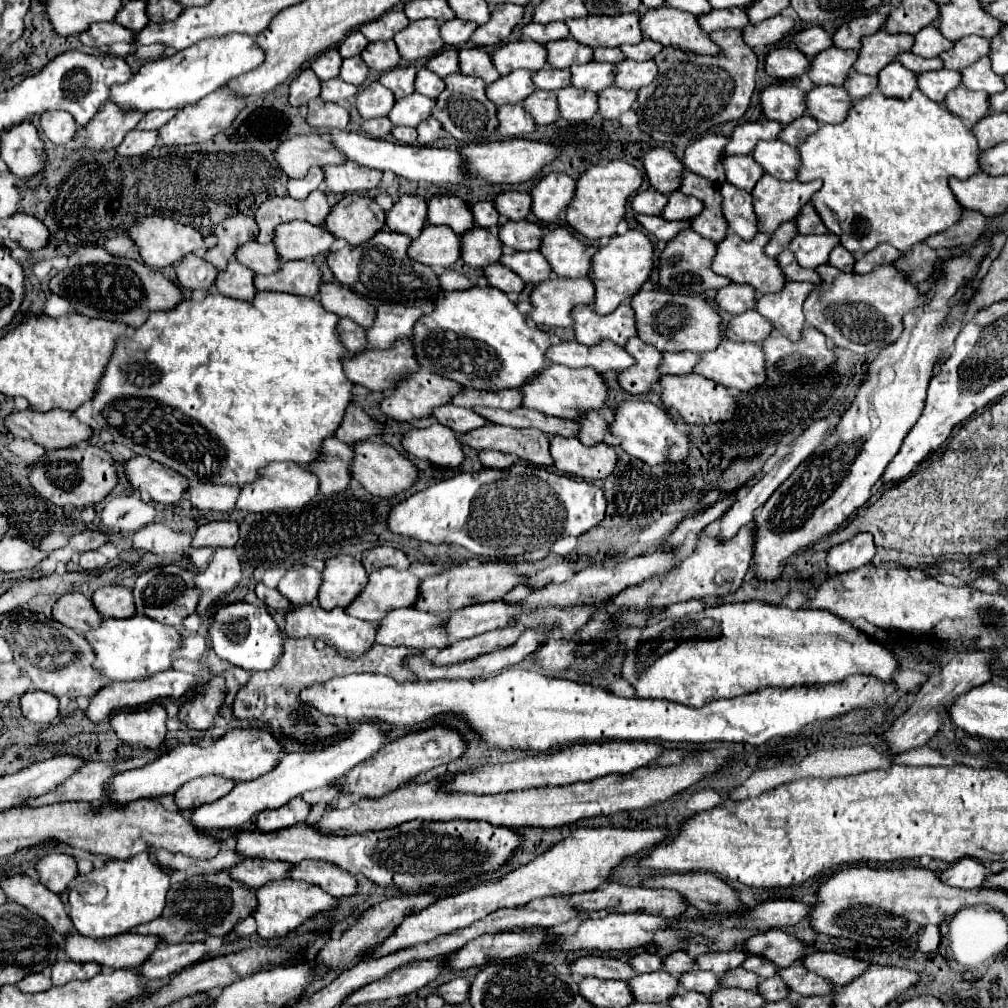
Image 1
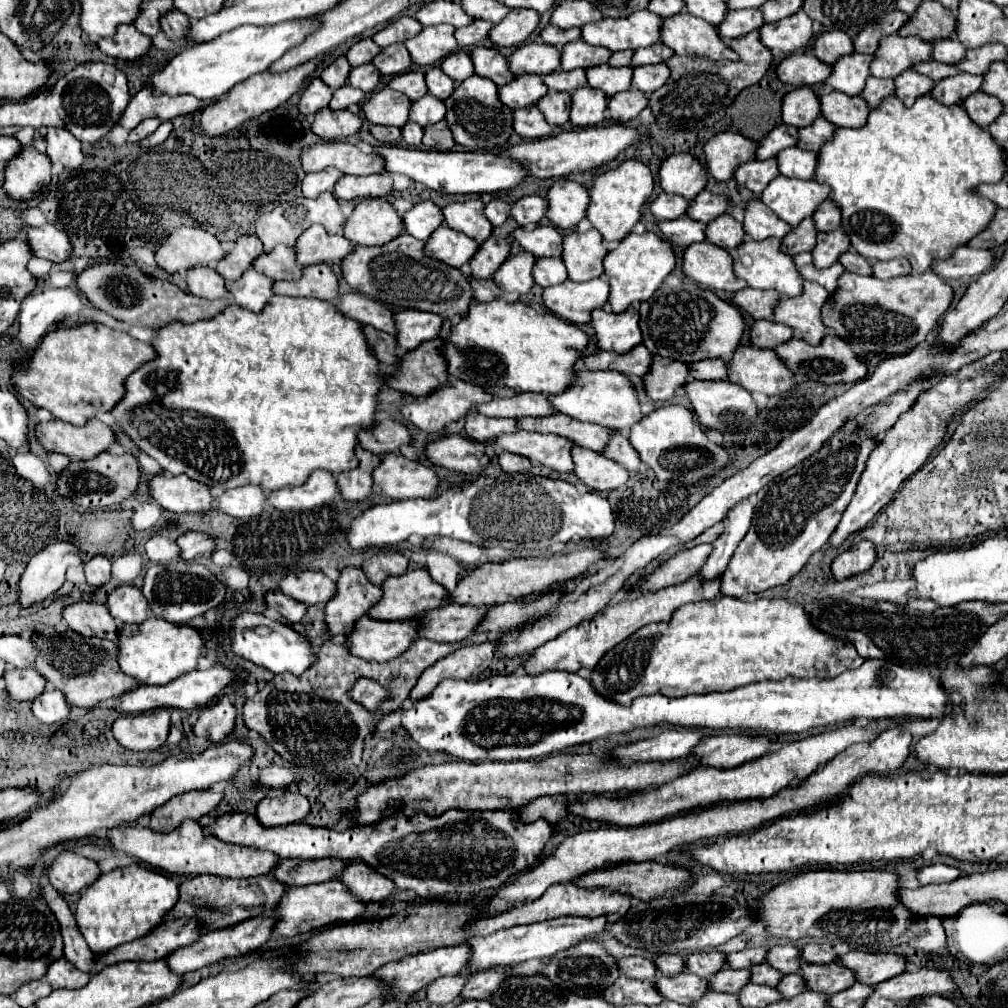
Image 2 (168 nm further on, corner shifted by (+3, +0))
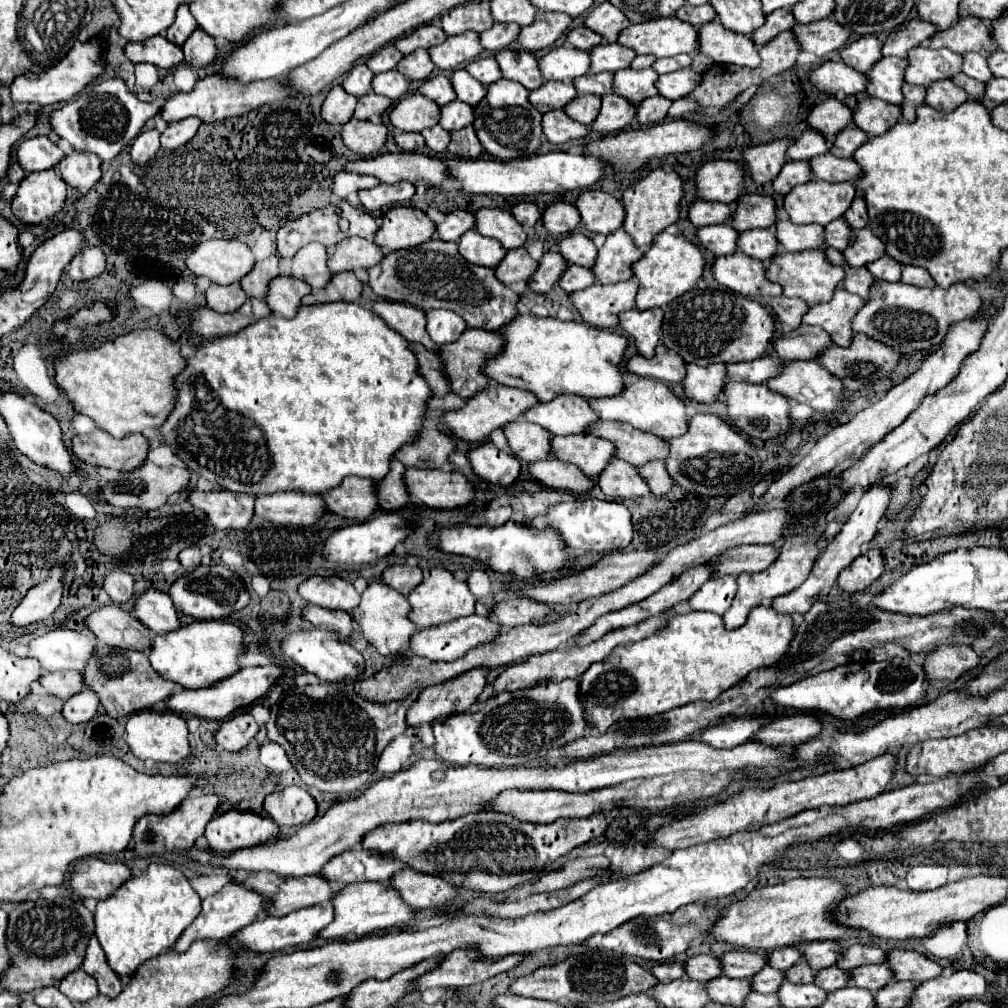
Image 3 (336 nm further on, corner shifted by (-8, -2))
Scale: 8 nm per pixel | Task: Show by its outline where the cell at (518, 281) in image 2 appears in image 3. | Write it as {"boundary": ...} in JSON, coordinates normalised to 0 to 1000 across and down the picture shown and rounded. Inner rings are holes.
{"boundary":[[[543,249],[535,259],[533,269],[529,271],[529,277],[525,277],[525,287],[533,291],[545,289],[557,277],[563,265],[564,259],[561,259],[561,255],[557,255],[555,249]]]}

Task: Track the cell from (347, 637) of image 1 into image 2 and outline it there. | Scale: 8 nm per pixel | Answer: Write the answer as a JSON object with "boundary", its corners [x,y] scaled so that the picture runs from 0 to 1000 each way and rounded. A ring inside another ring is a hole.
{"boundary":[[[357,612],[343,630],[345,646],[361,656],[387,656],[411,638],[413,618],[409,616],[375,616]]]}

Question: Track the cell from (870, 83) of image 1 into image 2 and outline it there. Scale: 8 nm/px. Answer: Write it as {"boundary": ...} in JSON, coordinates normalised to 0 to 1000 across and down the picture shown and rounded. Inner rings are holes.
{"boundary":[[[861,76],[859,78],[859,86],[855,90],[855,98],[867,108],[871,106],[871,102],[879,96],[887,92],[887,82],[885,78],[869,78],[869,76]]]}

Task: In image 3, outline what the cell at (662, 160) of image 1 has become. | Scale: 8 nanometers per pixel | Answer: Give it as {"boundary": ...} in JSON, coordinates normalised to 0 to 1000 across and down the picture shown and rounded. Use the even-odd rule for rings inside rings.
{"boundary":[[[703,160],[691,172],[691,191],[699,199],[731,201],[739,188],[739,166],[731,160]]]}

